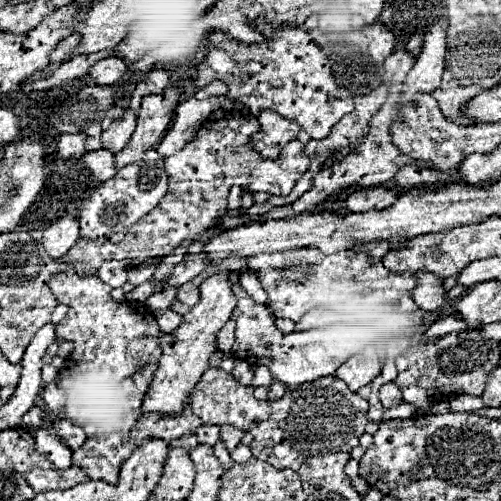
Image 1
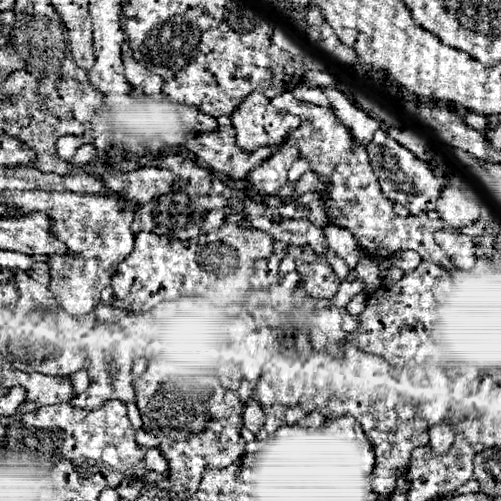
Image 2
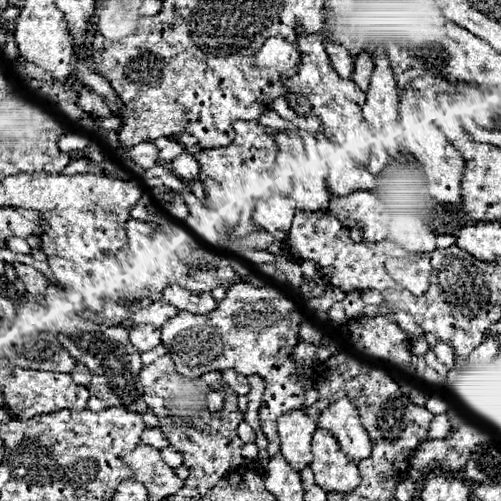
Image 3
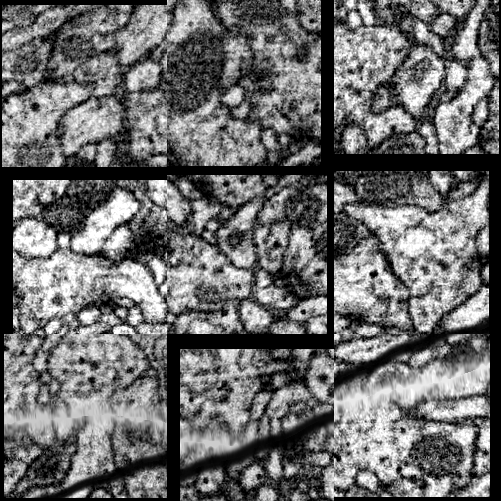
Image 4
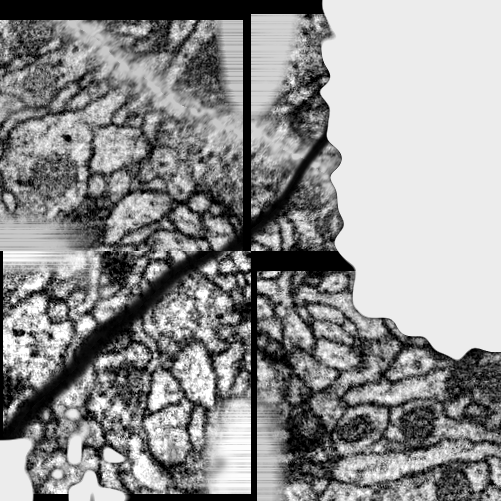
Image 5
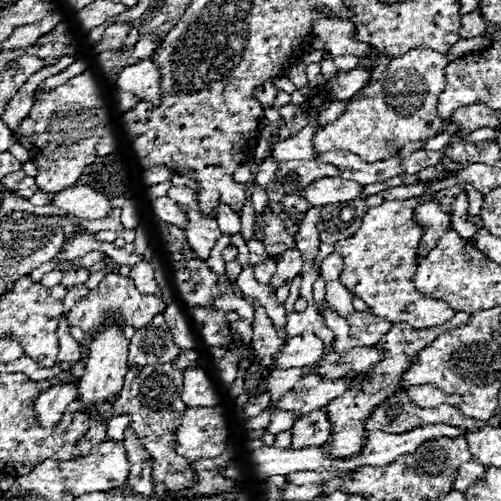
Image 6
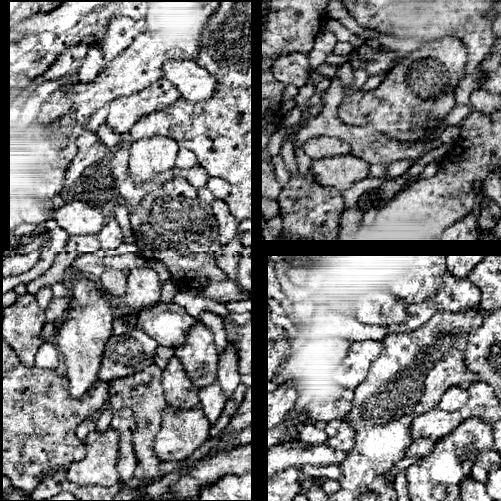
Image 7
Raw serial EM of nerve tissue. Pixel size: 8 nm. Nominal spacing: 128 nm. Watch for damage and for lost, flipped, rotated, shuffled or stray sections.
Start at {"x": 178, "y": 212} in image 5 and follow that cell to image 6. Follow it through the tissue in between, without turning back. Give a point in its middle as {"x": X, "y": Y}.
{"x": 165, "y": 209}

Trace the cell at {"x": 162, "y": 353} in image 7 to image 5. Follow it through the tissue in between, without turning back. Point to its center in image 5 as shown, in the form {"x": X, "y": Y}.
{"x": 159, "y": 361}

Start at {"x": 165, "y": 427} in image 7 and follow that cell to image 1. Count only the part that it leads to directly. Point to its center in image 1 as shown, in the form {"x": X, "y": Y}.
{"x": 177, "y": 483}

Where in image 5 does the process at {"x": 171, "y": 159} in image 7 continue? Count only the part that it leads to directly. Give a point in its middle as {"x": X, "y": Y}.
{"x": 143, "y": 206}

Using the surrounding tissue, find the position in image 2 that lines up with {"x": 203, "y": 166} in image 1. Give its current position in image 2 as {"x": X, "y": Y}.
{"x": 325, "y": 142}

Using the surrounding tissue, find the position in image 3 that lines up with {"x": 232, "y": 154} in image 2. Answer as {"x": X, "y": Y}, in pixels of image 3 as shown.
{"x": 207, "y": 182}

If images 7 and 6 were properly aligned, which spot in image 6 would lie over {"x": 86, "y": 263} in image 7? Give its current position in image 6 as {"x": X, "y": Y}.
{"x": 112, "y": 253}

